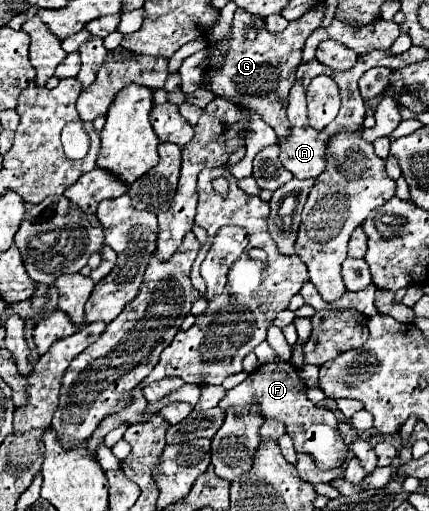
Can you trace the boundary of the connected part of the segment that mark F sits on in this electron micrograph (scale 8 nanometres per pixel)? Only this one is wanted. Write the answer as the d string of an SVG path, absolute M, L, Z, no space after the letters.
M268 363L268 365L260 365L238 387L226 391L226 395L218 403L218 407L222 411L232 409L236 415L240 415L244 409L258 405L262 417L282 421L286 425L286 433L292 437L294 449L298 453L310 453L320 469L340 467L346 459L348 447L344 445L344 441L340 437L336 415L334 415L332 409L316 407L312 401L308 401L306 391L308 391L308 387L296 375L292 365L288 365L288 363Z

